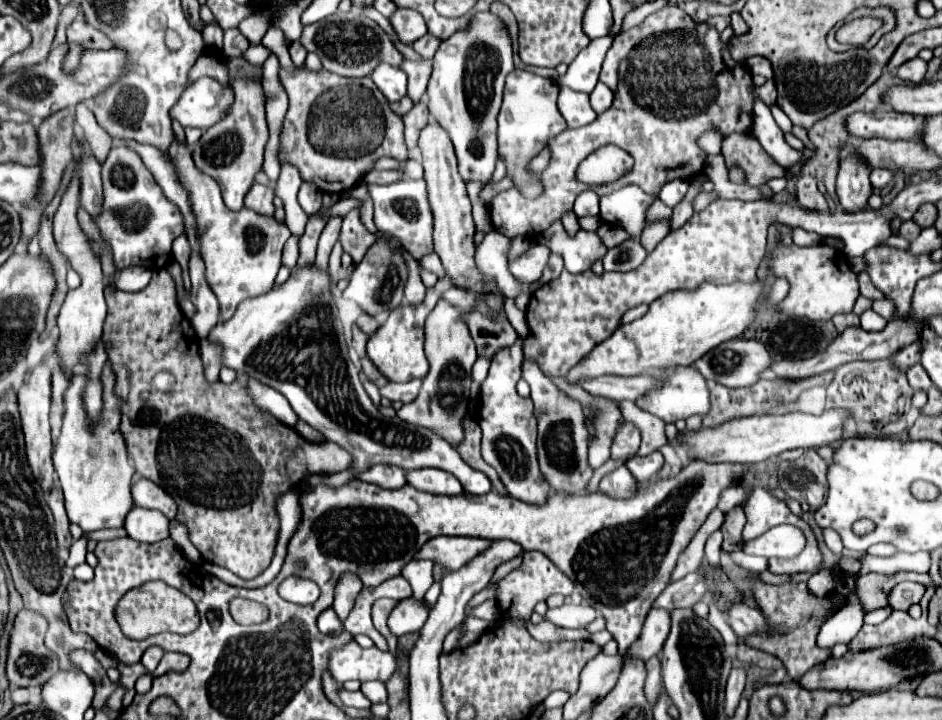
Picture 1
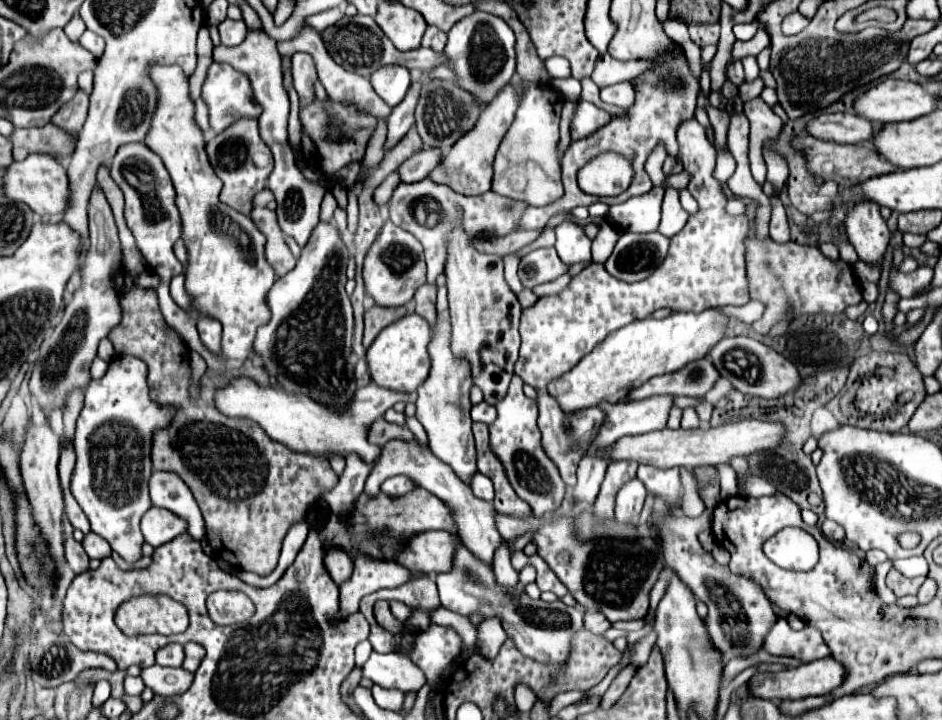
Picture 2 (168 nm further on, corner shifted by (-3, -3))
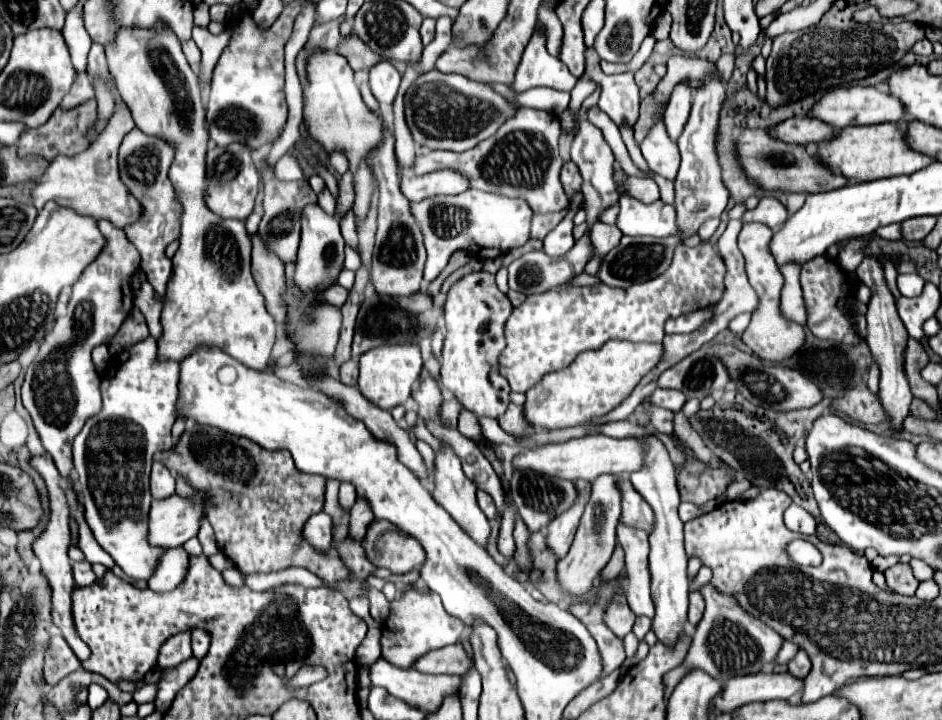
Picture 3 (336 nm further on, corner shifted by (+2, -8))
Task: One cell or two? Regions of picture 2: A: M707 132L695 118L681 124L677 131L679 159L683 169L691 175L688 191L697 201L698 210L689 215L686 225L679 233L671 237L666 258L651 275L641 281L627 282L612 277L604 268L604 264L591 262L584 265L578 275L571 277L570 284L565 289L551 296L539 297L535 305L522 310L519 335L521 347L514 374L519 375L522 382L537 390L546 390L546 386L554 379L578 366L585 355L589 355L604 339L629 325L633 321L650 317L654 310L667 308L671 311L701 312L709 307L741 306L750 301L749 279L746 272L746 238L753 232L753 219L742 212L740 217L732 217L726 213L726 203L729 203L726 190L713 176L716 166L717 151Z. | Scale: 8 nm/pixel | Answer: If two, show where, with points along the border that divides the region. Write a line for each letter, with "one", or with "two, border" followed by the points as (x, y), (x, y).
A: one

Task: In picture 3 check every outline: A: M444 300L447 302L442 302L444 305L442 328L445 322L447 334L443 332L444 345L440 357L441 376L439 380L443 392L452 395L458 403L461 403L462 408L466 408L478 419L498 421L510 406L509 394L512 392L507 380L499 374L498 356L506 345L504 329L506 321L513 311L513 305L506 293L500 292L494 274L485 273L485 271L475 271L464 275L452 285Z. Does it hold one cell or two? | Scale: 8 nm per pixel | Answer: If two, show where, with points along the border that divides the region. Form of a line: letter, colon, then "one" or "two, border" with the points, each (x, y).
A: one

